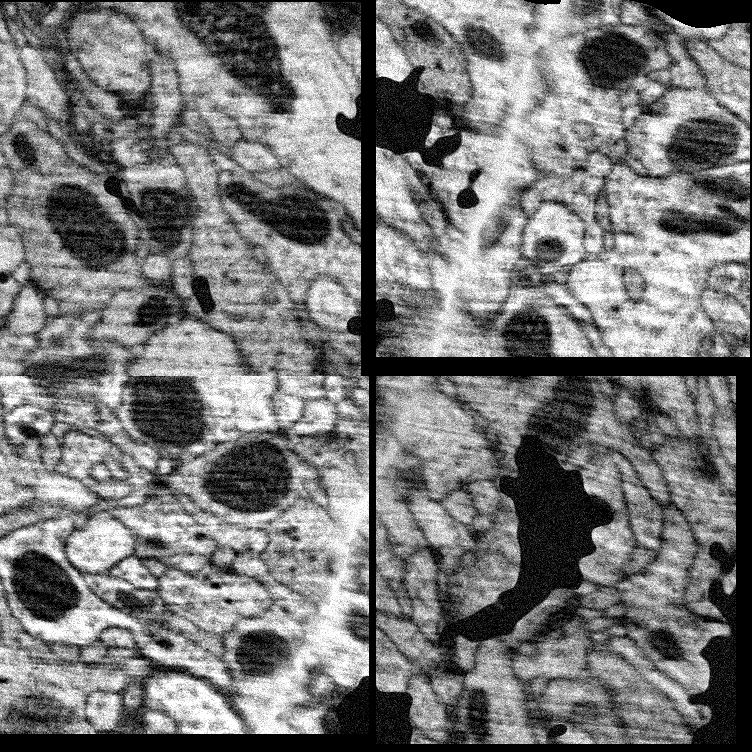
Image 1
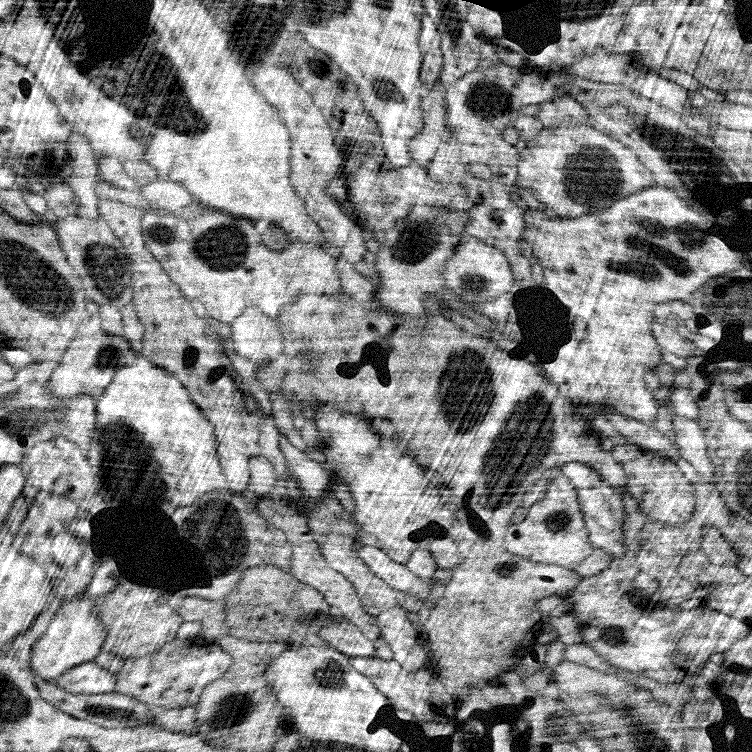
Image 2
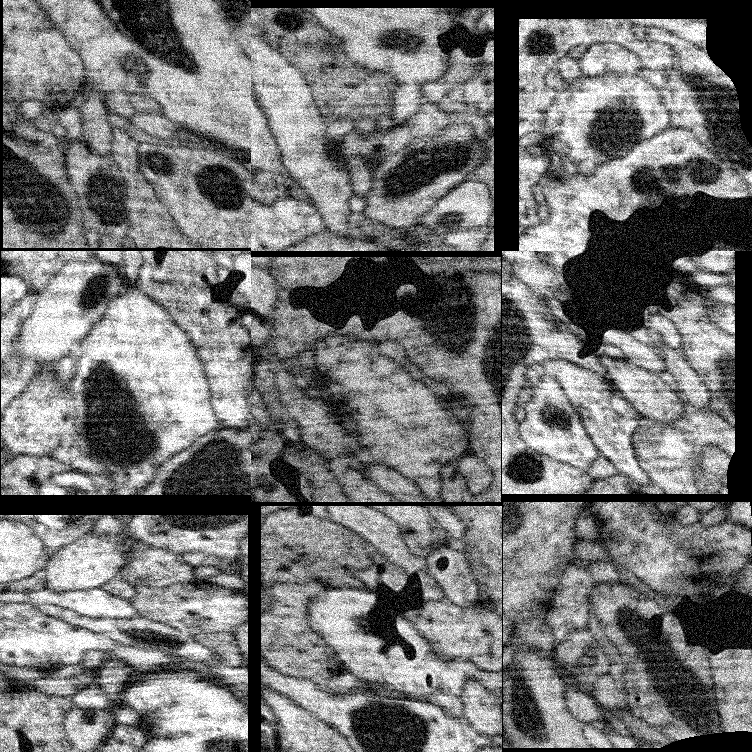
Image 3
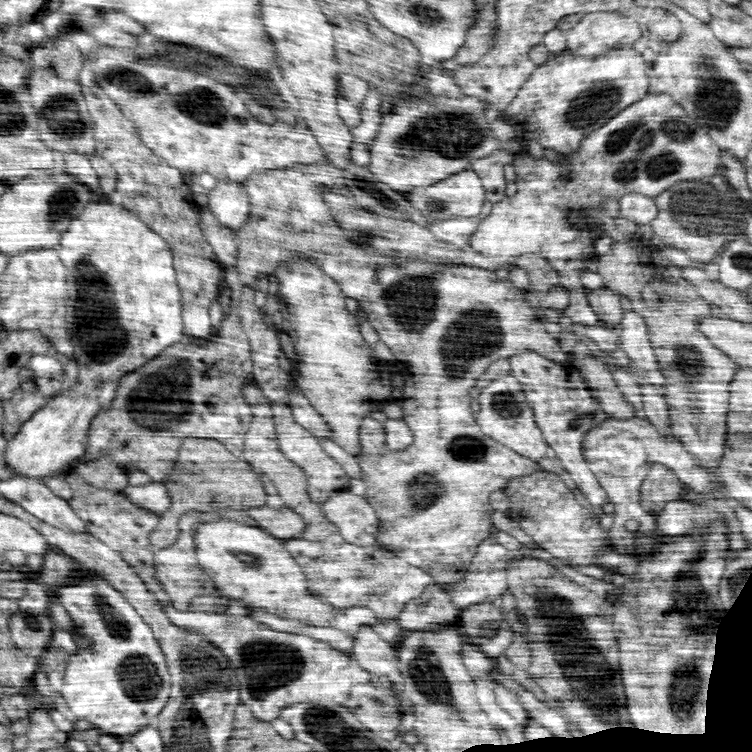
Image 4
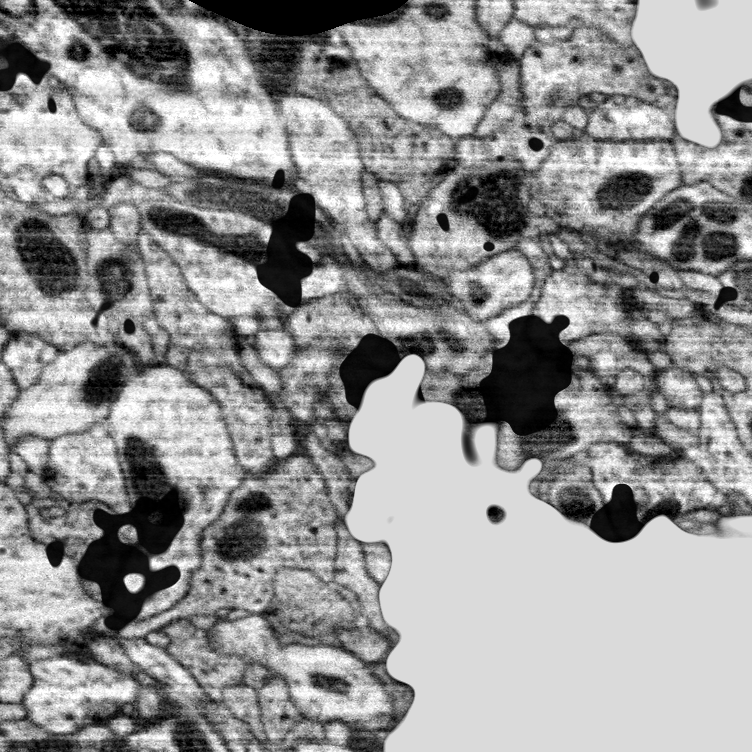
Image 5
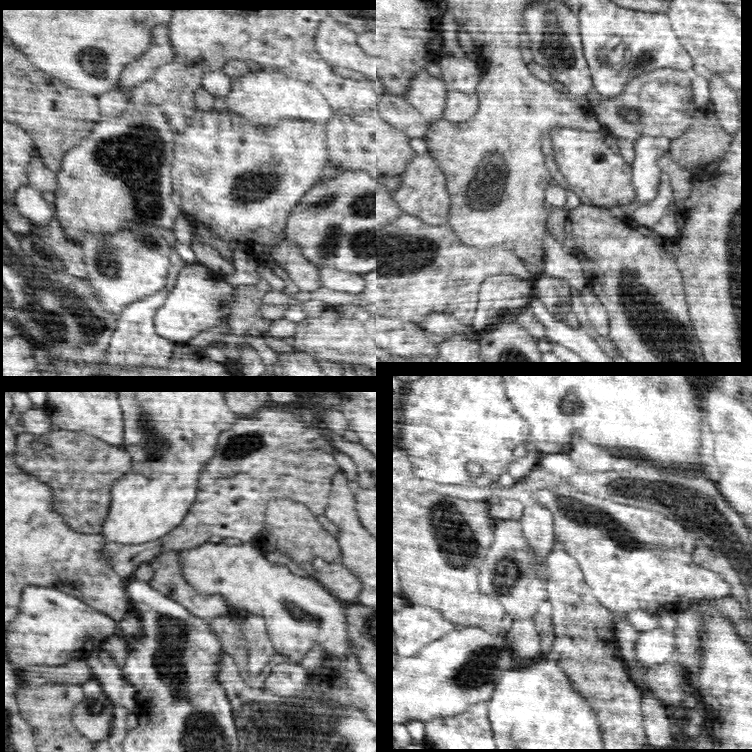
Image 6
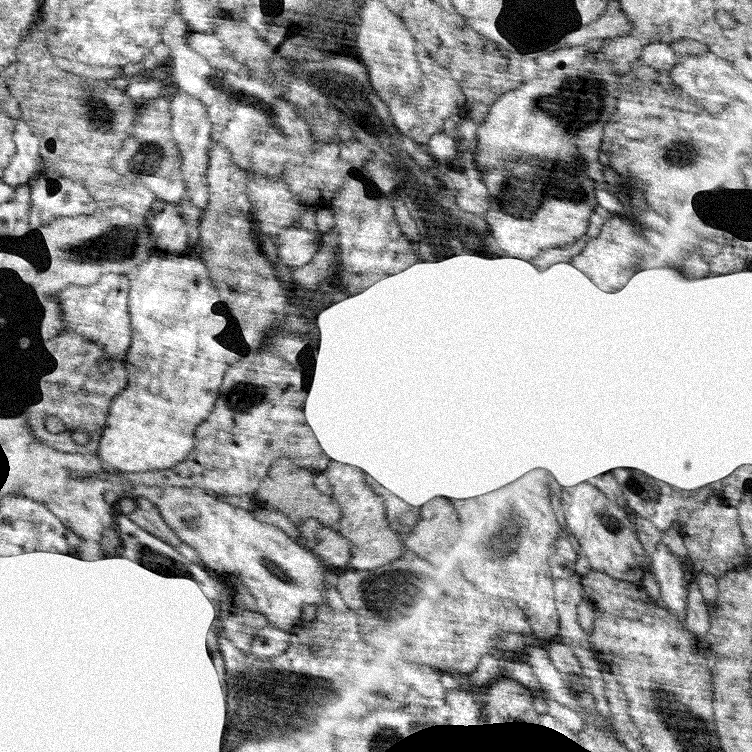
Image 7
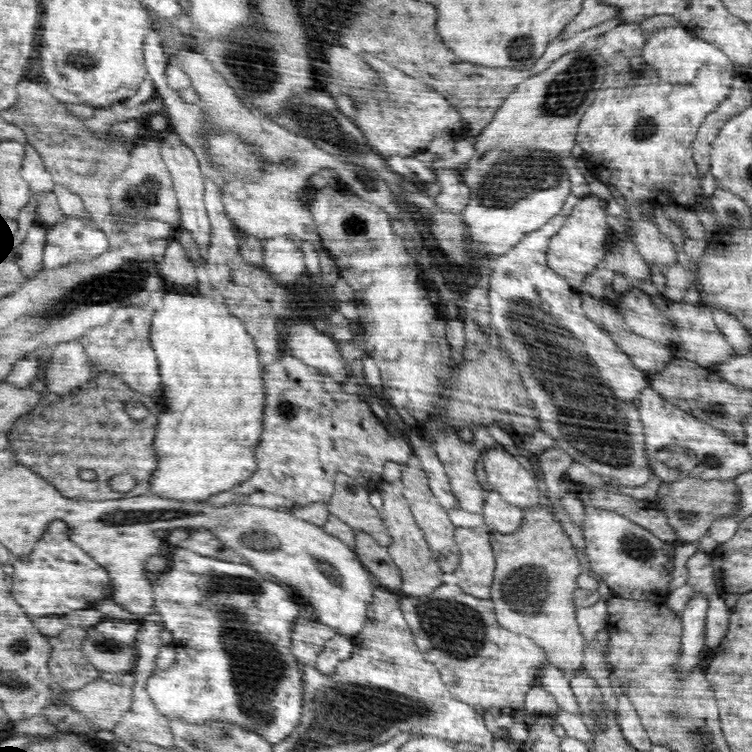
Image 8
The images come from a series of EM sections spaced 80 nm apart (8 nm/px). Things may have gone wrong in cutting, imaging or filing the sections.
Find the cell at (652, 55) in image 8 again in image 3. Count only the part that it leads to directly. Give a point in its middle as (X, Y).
(600, 59)

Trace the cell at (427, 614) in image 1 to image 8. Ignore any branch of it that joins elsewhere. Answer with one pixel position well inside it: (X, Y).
(477, 573)

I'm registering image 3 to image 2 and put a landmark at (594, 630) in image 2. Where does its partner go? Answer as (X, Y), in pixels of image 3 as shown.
(626, 545)

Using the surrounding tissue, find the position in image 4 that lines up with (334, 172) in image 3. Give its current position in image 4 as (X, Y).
(344, 117)

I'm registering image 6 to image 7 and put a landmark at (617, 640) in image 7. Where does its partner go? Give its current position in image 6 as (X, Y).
(597, 261)

